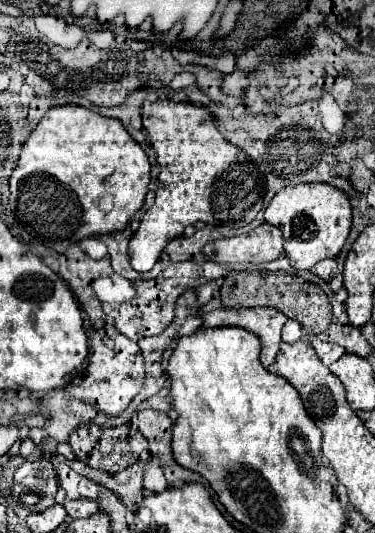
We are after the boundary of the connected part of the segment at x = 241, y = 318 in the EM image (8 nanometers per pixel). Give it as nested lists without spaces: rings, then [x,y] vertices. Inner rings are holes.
[[[220,308],[202,316],[204,328],[238,326],[260,338],[260,362],[268,368],[280,350],[280,332],[286,324],[286,316],[276,308]]]

